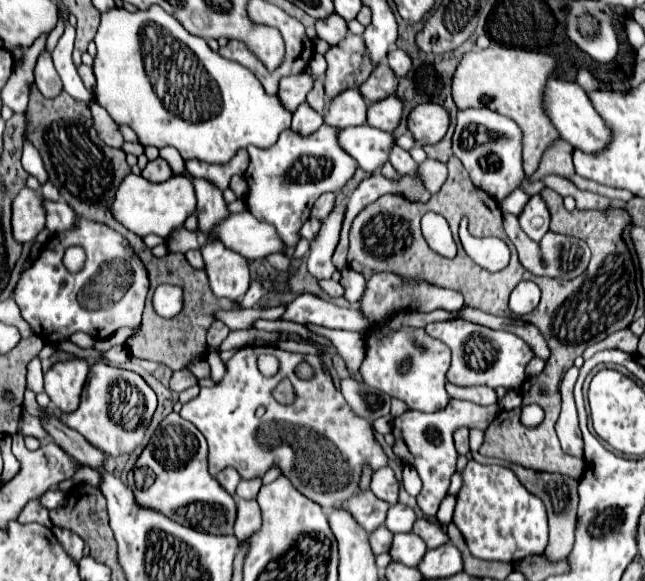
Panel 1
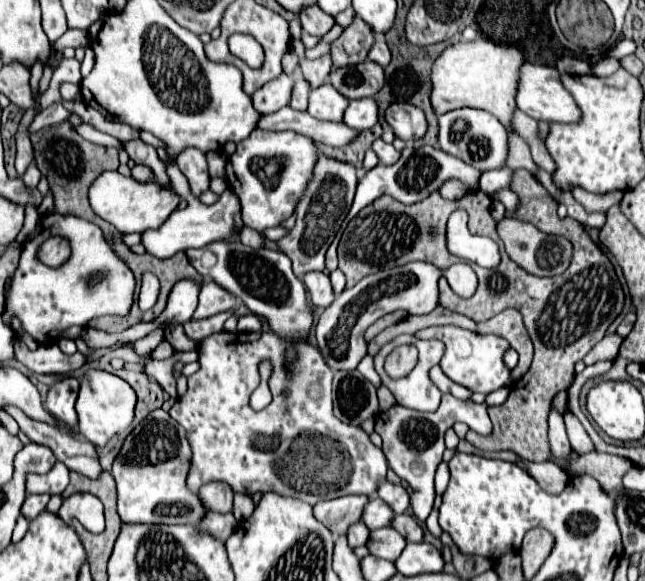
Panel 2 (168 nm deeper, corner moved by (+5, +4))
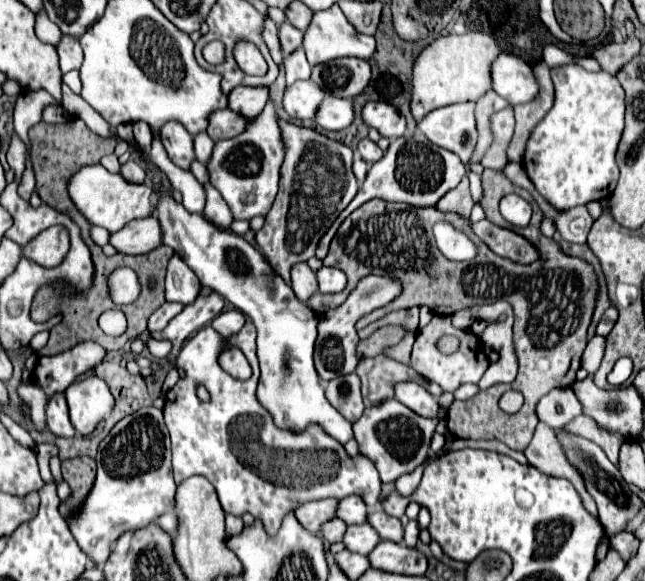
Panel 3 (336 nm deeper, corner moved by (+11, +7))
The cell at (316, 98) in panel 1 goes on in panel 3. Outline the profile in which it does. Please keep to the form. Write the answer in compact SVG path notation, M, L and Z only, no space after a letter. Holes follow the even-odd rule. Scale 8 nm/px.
M332 5L326 11L316 11L312 15L312 21L304 33L304 49L306 49L306 57L310 65L318 65L318 63L328 63L336 57L358 57L358 59L370 59L376 43L374 37L358 33L354 27L350 27L350 21L346 19L346 15L342 13L342 9L338 5Z

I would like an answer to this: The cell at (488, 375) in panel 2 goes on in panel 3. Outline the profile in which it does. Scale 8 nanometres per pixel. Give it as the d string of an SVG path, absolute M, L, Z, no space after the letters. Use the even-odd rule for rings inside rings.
M434 315L434 319L422 327L416 335L416 343L414 343L414 349L412 349L412 367L416 369L416 373L420 373L426 381L432 381L432 383L438 383L442 387L442 391L456 391L460 385L464 383L478 383L480 377L484 375L484 369L488 369L488 359L486 355L482 353L480 345L476 349L470 349L470 343L480 343L476 339L476 335L466 329L466 331L460 331L460 329L454 329L452 323L450 323L450 317L446 315ZM442 335L460 335L460 351L454 353L454 355L442 355L438 349L436 349L436 341L442 337Z

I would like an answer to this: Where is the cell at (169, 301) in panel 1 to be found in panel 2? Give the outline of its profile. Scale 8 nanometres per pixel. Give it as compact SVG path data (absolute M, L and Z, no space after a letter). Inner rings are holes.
M146 272L146 276L142 276L142 286L140 286L140 296L138 296L138 304L140 310L150 310L160 294L160 282L154 274Z

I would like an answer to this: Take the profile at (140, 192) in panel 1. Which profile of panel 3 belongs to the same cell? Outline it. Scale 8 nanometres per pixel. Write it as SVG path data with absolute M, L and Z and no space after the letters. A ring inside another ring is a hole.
M88 165L76 171L68 179L68 195L92 225L100 225L110 233L122 229L132 219L152 215L152 187L146 183L128 183L120 173L110 173L102 165Z

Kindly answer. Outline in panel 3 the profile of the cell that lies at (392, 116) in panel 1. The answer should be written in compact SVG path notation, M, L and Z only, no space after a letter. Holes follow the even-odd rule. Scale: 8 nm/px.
M324 97L320 103L314 121L328 131L340 131L348 127L354 119L352 101L350 99L338 99L338 97Z

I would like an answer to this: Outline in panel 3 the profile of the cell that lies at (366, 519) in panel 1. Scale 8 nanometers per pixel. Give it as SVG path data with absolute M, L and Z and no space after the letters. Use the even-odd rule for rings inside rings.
M318 499L318 501L308 501L300 505L294 511L294 515L306 531L316 535L320 525L334 517L334 511L336 511L336 499Z

